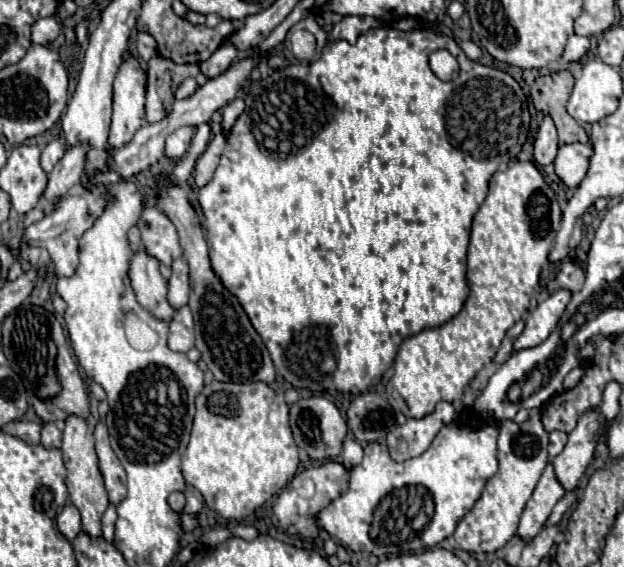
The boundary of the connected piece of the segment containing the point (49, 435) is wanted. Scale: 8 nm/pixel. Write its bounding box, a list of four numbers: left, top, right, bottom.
[41,423,61,447]

